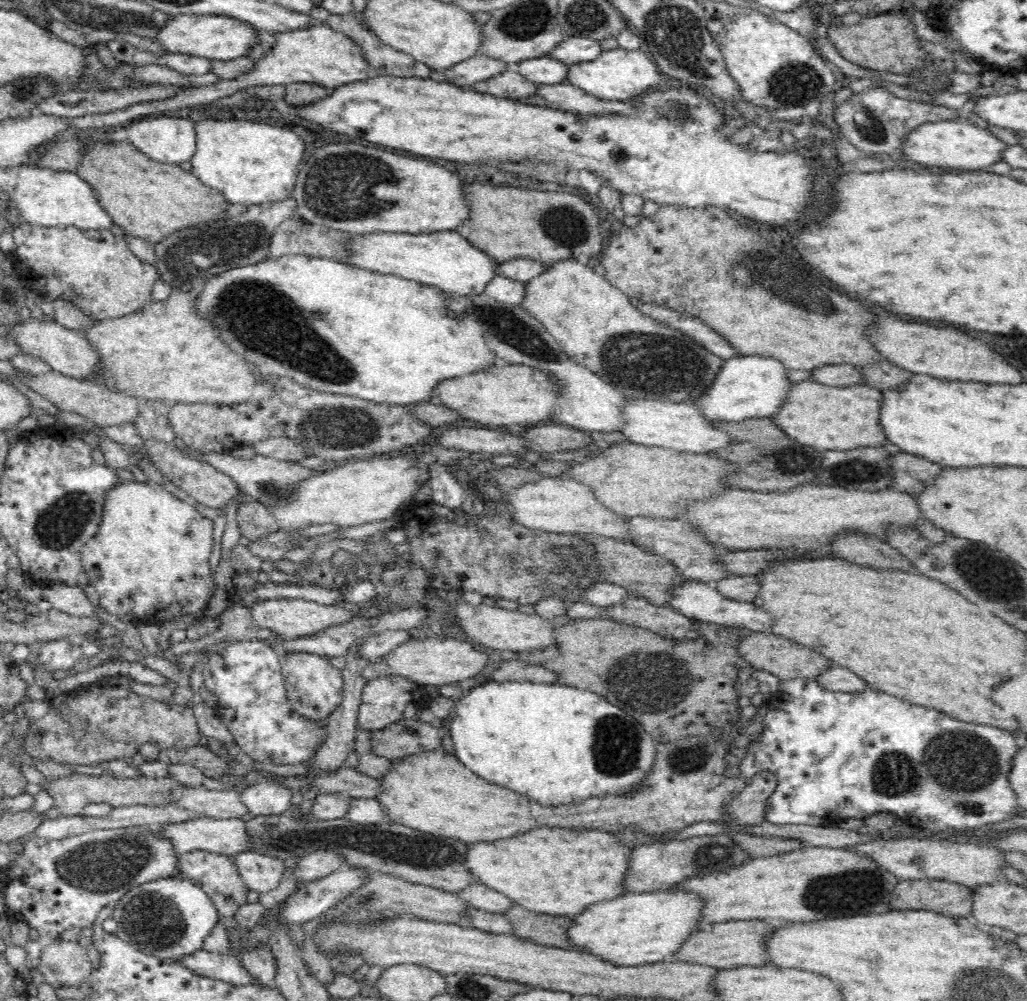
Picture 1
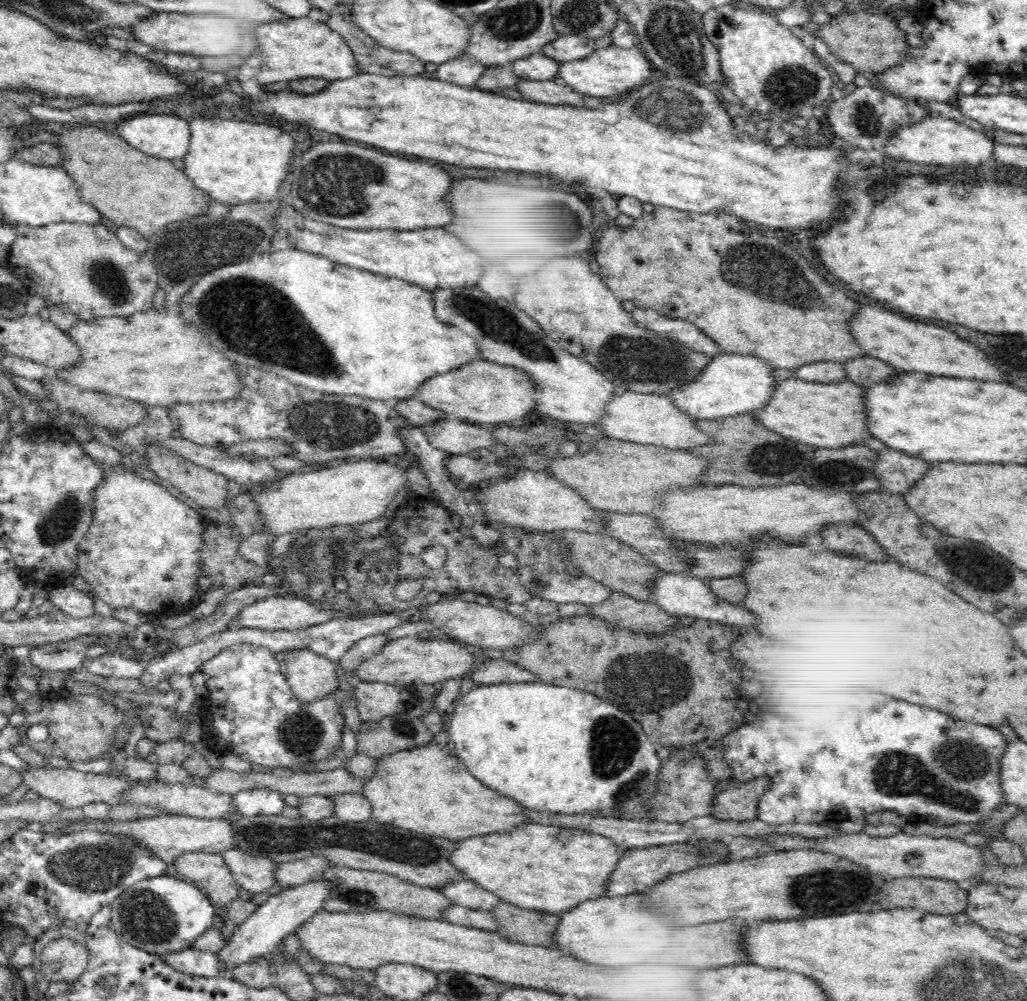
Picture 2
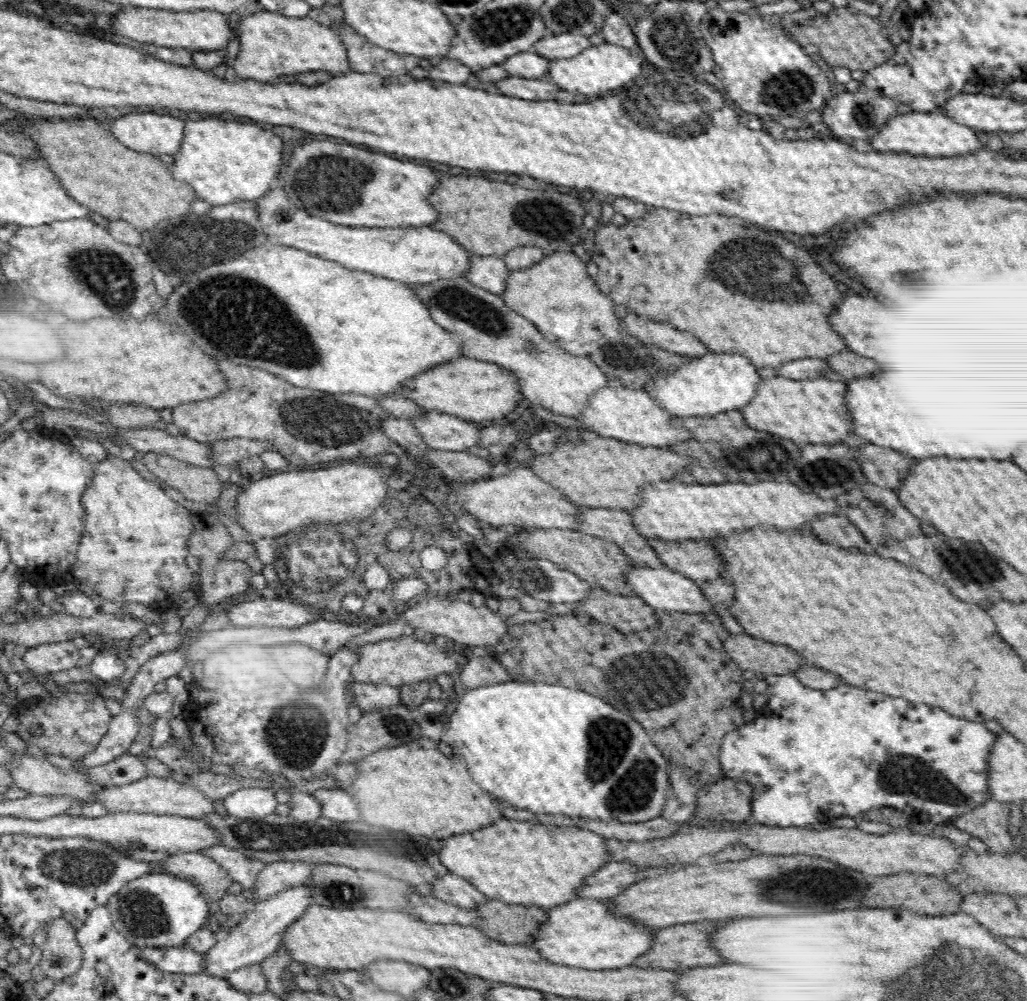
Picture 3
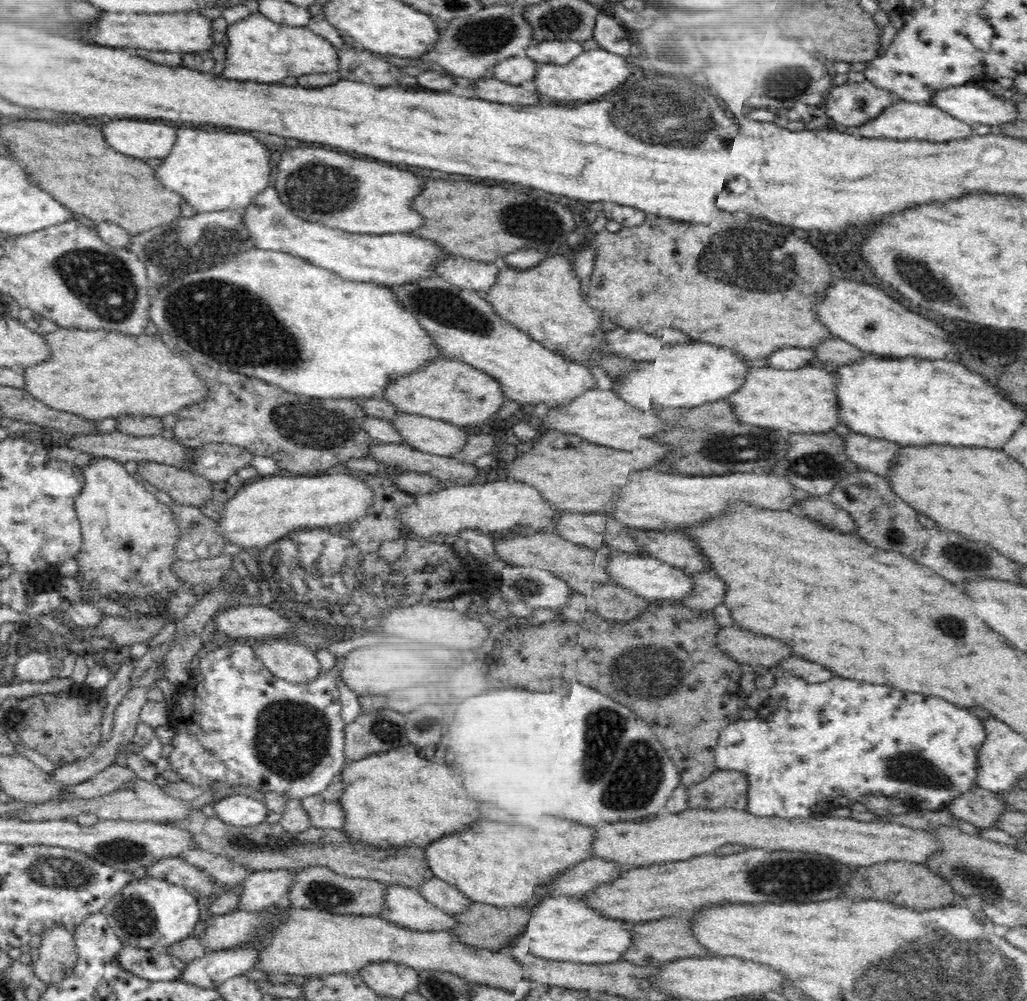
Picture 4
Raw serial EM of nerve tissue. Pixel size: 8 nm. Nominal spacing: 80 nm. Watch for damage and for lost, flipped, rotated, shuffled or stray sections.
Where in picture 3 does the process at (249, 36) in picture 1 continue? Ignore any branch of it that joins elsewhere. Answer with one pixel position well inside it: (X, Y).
(205, 31)

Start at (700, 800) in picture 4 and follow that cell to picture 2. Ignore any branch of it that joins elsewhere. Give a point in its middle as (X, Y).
(737, 802)

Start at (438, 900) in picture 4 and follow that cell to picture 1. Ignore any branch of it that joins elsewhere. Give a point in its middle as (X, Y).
(480, 896)

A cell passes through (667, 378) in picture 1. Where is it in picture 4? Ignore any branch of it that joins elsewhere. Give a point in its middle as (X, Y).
(547, 302)

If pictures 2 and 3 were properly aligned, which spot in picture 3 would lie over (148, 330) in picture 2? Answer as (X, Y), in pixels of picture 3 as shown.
(148, 330)

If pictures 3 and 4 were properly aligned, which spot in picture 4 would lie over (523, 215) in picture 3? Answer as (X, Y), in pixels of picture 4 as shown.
(521, 223)

